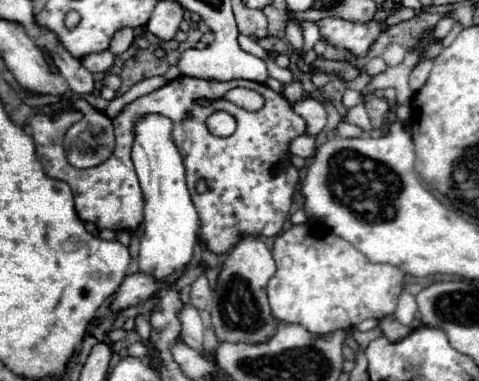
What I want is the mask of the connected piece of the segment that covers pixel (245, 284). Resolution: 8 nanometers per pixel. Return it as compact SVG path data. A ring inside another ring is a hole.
M243 235L235 243L235 247L231 247L231 251L225 253L217 277L217 281L221 283L217 283L215 297L209 307L219 341L253 343L253 341L267 341L275 333L277 321L269 311L265 293L267 281L273 277L273 273L275 273L275 261L269 247L253 235Z

